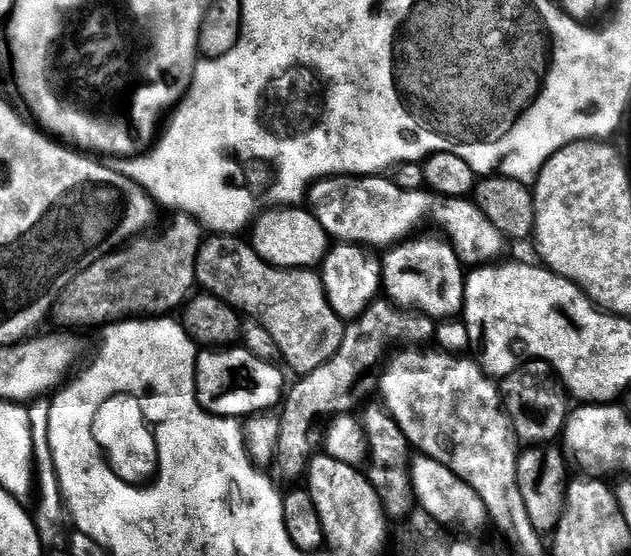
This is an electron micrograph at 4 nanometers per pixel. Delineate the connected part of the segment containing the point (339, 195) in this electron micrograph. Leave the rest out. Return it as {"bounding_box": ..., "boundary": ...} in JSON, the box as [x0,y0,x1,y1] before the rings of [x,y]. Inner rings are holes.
{"bounding_box":[306,174,494,266],"boundary":[[[373,174],[370,176],[329,176],[323,180],[317,180],[306,193],[307,207],[312,215],[318,218],[318,222],[327,230],[333,241],[371,246],[376,250],[387,249],[389,246],[411,237],[413,235],[412,226],[417,222],[419,216],[424,212],[432,212],[433,218],[444,227],[447,233],[444,234],[465,265],[484,266],[489,263],[488,235],[493,235],[494,229],[491,222],[487,220],[486,214],[480,212],[471,199],[449,199],[428,190],[403,192],[398,185],[391,184],[390,181],[384,179],[388,178],[380,174]]]}

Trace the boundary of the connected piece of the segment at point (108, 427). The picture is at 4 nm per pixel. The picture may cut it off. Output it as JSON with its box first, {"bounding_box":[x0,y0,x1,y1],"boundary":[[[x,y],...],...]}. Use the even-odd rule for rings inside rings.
{"bounding_box":[90,390,160,482],"boundary":[[[128,390],[112,392],[98,404],[94,416],[90,416],[90,438],[96,446],[96,458],[100,458],[106,472],[120,482],[148,482],[148,460],[156,460],[156,452],[160,452],[160,440],[156,428],[152,428],[148,404],[138,404]]]}

